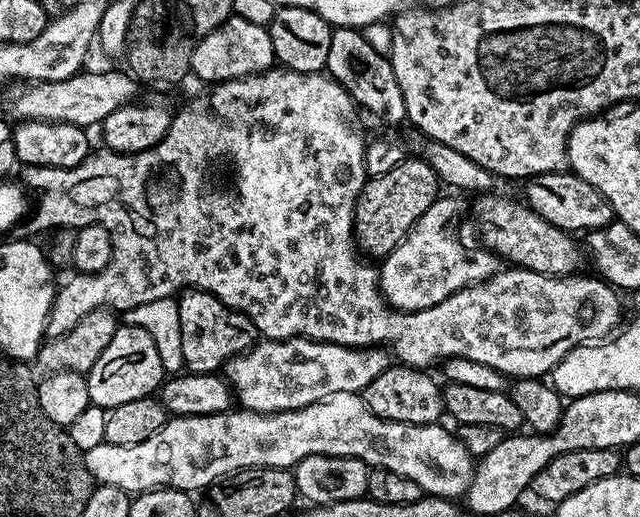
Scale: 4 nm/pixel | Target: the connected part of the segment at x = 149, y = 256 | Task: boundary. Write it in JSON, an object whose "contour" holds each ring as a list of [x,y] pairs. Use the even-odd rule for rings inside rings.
{"contour":[[[321,72],[318,74],[314,74],[314,112],[310,112],[310,118],[302,118],[304,122],[304,126],[302,126],[302,132],[300,132],[300,136],[302,138],[298,138],[298,140],[292,140],[292,142],[286,142],[286,140],[278,140],[278,142],[274,142],[274,140],[270,140],[270,142],[258,142],[258,136],[254,138],[252,136],[252,140],[246,140],[244,136],[242,138],[236,138],[236,134],[228,134],[228,128],[224,126],[224,128],[220,128],[218,126],[218,122],[216,122],[216,112],[210,112],[210,104],[207,100],[200,100],[200,102],[192,102],[189,104],[185,110],[177,109],[175,111],[174,117],[172,119],[172,123],[170,124],[170,128],[166,132],[166,136],[161,140],[158,145],[154,148],[150,148],[149,150],[143,150],[142,152],[138,152],[137,154],[116,154],[114,151],[104,148],[101,149],[101,154],[96,154],[96,152],[89,153],[88,157],[85,158],[82,164],[78,164],[72,169],[58,169],[56,166],[36,166],[36,165],[23,165],[20,170],[19,181],[23,184],[25,189],[31,190],[36,194],[36,208],[31,209],[31,212],[27,215],[27,218],[21,220],[18,229],[17,235],[22,240],[26,240],[36,235],[44,230],[48,230],[50,228],[56,229],[80,229],[84,226],[89,226],[93,222],[98,223],[99,226],[105,226],[106,229],[110,232],[110,236],[112,237],[112,259],[110,260],[110,264],[106,264],[106,268],[102,268],[102,272],[98,272],[97,274],[82,274],[79,272],[73,273],[73,278],[69,280],[65,286],[61,285],[59,289],[56,291],[56,295],[52,298],[52,307],[50,308],[50,312],[48,313],[48,324],[46,327],[46,334],[49,338],[57,338],[58,336],[62,336],[66,332],[70,330],[70,328],[74,328],[74,324],[78,324],[78,320],[82,320],[82,316],[86,316],[86,312],[94,312],[95,310],[102,310],[105,308],[111,308],[116,312],[123,312],[125,310],[133,310],[135,306],[141,306],[142,304],[146,304],[150,300],[162,300],[163,298],[171,298],[173,296],[179,295],[181,291],[185,288],[191,288],[194,290],[208,290],[210,291],[214,297],[218,300],[222,300],[227,306],[230,308],[234,308],[235,310],[240,310],[244,315],[250,319],[256,325],[257,331],[265,339],[268,340],[283,340],[285,338],[313,338],[316,342],[333,342],[334,344],[342,344],[343,346],[378,346],[383,347],[384,342],[392,342],[391,349],[394,351],[396,349],[396,354],[401,363],[405,366],[414,366],[417,368],[432,368],[428,366],[432,366],[437,362],[437,364],[443,363],[445,360],[449,358],[465,358],[466,360],[474,360],[478,364],[486,364],[490,368],[494,368],[498,371],[498,373],[507,376],[512,380],[519,380],[521,378],[540,378],[541,376],[547,375],[552,369],[555,368],[559,362],[575,348],[575,346],[583,346],[585,344],[595,344],[601,340],[607,339],[609,335],[613,333],[621,325],[620,317],[624,314],[624,306],[620,303],[621,295],[618,293],[616,287],[609,286],[607,282],[604,281],[603,278],[599,276],[591,276],[592,278],[587,278],[584,275],[584,272],[577,272],[571,276],[553,276],[551,274],[539,274],[538,272],[534,272],[533,270],[521,270],[519,268],[500,268],[497,269],[496,273],[492,275],[492,277],[487,278],[485,282],[479,282],[478,284],[474,284],[473,286],[467,286],[465,290],[459,290],[458,292],[454,292],[450,295],[446,300],[442,300],[442,304],[434,304],[430,308],[426,308],[425,310],[414,310],[411,312],[401,313],[399,310],[393,310],[391,306],[389,306],[388,302],[384,298],[383,292],[380,291],[380,271],[377,269],[375,265],[371,261],[365,260],[362,257],[361,251],[358,249],[356,244],[356,235],[354,233],[356,229],[356,201],[358,200],[358,196],[362,192],[362,188],[364,187],[366,181],[366,171],[364,169],[364,147],[366,145],[366,138],[363,138],[360,135],[360,130],[356,127],[356,122],[351,118],[350,115],[354,112],[357,113],[358,107],[355,102],[352,101],[352,97],[341,88],[338,83],[331,78],[327,73]]]}

